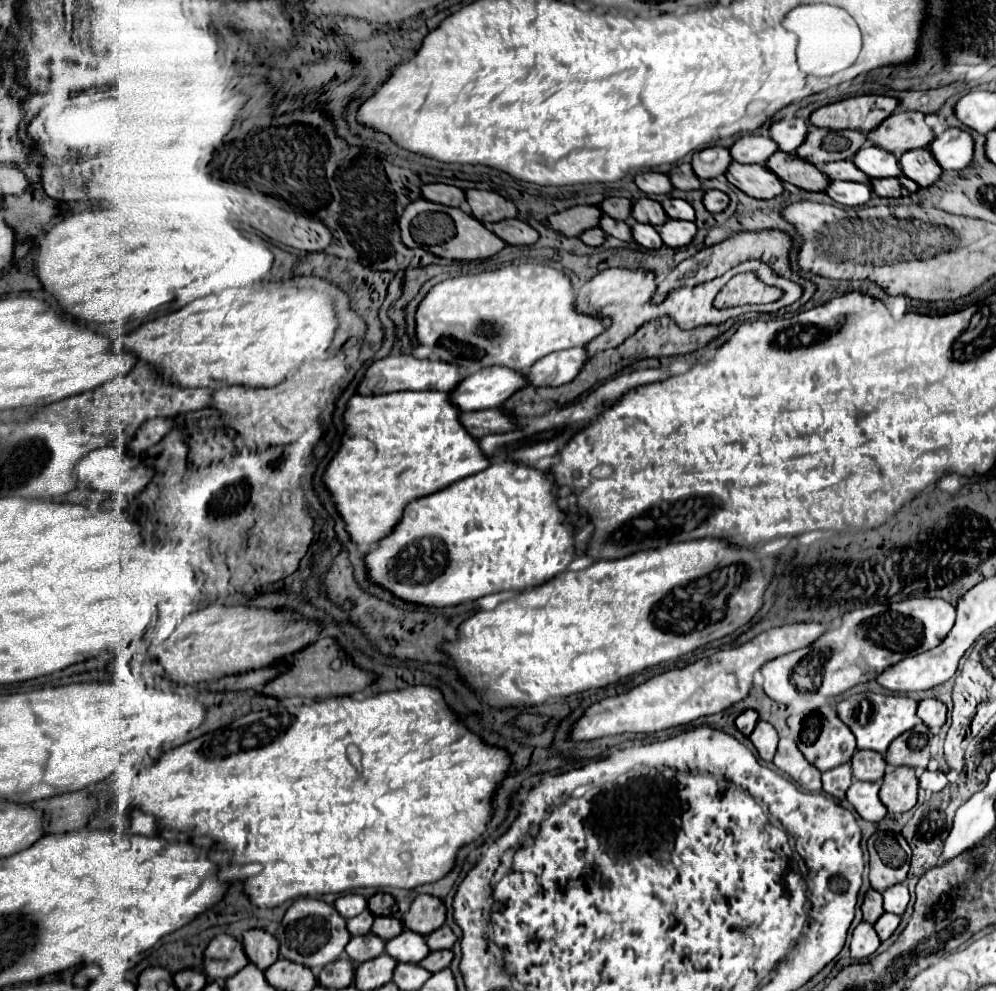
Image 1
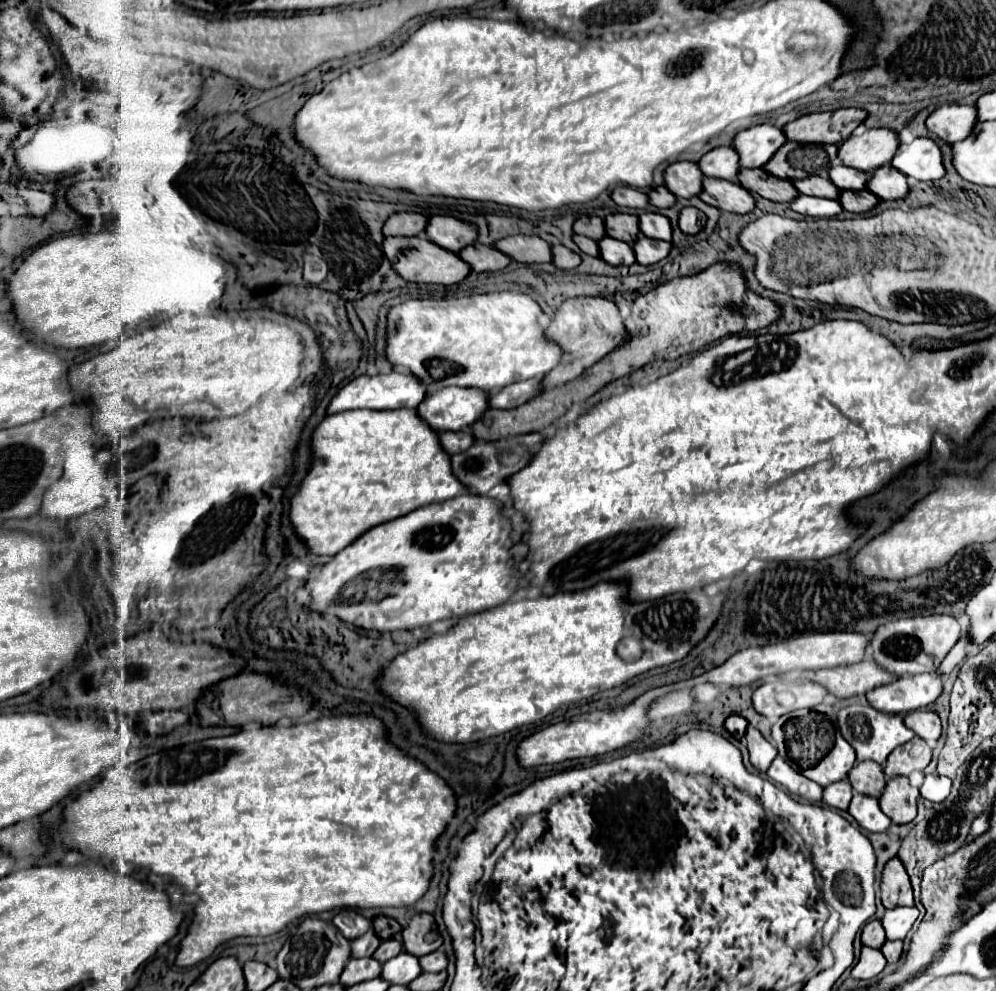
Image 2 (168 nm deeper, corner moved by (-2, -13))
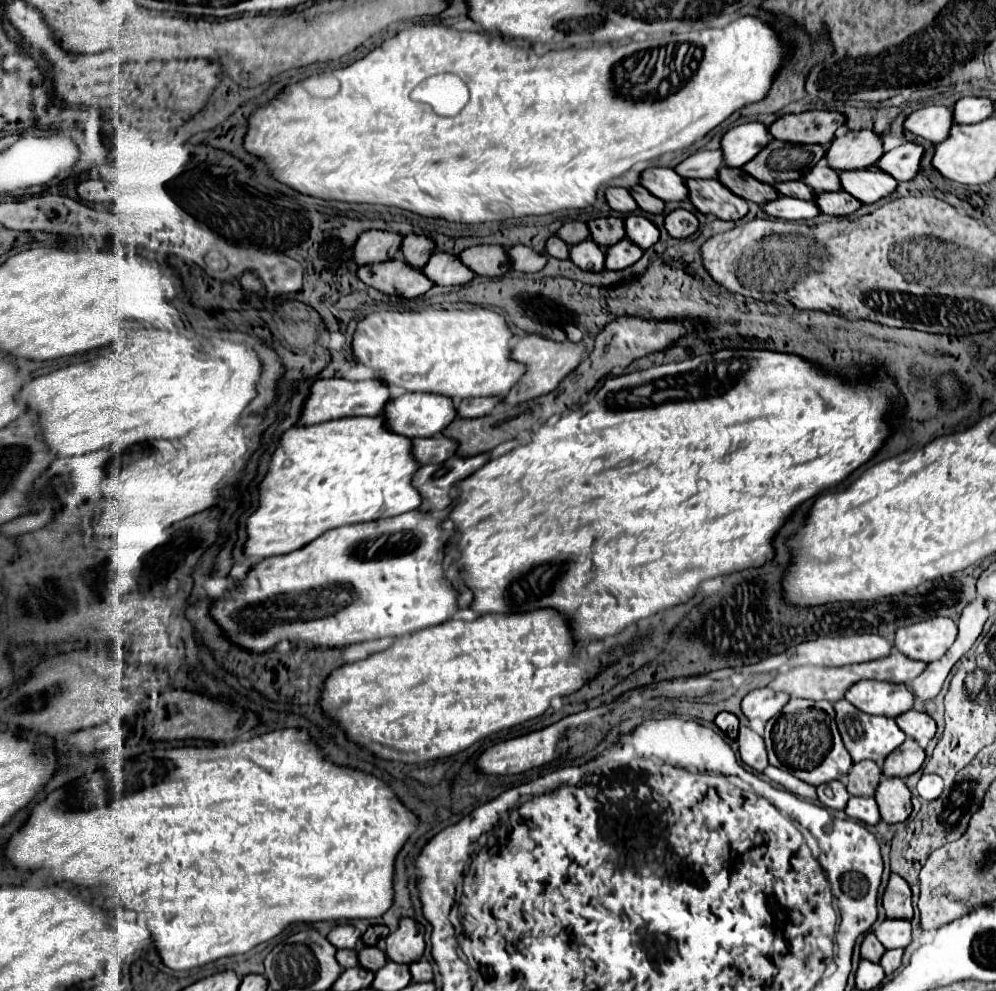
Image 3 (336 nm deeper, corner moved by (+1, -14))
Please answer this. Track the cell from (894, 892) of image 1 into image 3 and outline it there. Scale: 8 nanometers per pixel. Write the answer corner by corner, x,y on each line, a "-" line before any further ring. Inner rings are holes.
884,920
874,928
876,938
884,944
884,948
906,948
912,942
912,924
908,920

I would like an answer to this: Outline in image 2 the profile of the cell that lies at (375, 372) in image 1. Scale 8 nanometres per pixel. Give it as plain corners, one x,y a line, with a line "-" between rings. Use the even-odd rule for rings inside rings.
379,373
379,375
361,375
345,385
329,403
327,413
339,413
347,409
401,409
401,407
419,407
427,397
427,387
411,373

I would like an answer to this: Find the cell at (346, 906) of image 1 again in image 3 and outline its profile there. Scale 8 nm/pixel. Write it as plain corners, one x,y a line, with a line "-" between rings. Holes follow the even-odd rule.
346,924
346,926
334,926
326,938
336,948
356,948
360,936
362,936
362,932
358,928

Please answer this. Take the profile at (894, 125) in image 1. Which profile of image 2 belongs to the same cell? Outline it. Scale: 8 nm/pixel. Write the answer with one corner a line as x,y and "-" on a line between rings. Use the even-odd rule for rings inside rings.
869,129
861,137
843,141
839,157
849,167
875,173
879,167
893,161
899,143
899,135
893,129

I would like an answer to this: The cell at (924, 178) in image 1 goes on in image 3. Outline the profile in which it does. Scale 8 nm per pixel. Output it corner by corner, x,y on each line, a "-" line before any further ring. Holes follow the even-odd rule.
868,166
864,170
840,172
840,186
844,192
852,194
862,204
872,204
894,192
896,180
880,170
878,166

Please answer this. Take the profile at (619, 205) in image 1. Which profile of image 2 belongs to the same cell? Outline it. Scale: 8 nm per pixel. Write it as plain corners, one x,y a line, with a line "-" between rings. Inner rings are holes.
583,215
583,217
579,217
575,221
575,225
573,225
573,231
581,233
581,235
589,235
593,239
601,239
603,235
607,235
603,219
595,217
595,215

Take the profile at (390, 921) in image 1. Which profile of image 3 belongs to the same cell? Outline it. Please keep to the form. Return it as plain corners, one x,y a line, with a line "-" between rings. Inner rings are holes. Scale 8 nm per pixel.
364,946
358,950
358,964
364,966
366,970
376,972
380,970
380,966
386,964
386,954
376,946

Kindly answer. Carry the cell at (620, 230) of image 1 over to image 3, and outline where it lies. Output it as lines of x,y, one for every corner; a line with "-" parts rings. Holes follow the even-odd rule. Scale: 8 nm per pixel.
550,236
548,242
546,242
546,252
548,252
548,256
552,256
552,258
566,260
566,258
568,258
568,250
570,250
570,246
568,246
564,240
560,240
558,236

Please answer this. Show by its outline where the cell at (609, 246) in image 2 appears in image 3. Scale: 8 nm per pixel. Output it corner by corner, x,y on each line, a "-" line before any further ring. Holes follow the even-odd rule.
590,238
570,246
570,260
588,272
600,272
604,270
604,250
600,246
596,246
596,242
592,242

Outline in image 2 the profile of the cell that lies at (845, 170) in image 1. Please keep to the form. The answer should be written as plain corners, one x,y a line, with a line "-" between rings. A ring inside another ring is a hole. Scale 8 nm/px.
811,175
811,177
805,177
801,181
795,181
795,187
803,195
815,195
815,197
827,197
827,199
839,199
841,197
841,189
829,177

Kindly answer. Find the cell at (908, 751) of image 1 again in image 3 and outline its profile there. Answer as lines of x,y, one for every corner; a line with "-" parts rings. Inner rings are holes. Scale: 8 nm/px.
906,738
904,744
900,744
900,748
896,748
886,758
886,762
882,766
882,774
906,778
906,776
914,774
916,770
920,770
922,764
924,764
924,750
912,738

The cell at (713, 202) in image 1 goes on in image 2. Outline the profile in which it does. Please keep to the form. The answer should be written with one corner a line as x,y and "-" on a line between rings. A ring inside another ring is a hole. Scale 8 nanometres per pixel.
685,207
679,215
679,227
683,229
683,233
695,235
699,233
705,226
706,216
695,207

